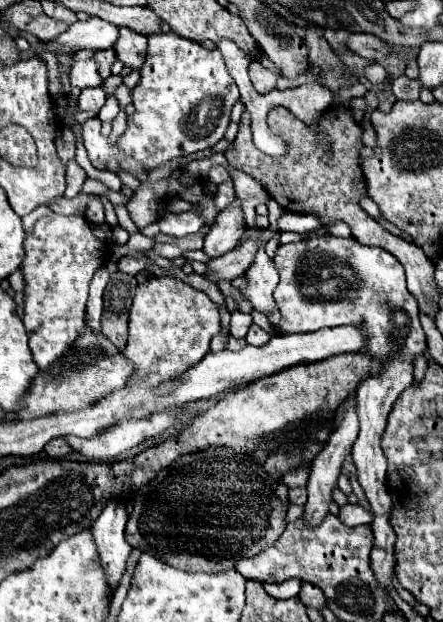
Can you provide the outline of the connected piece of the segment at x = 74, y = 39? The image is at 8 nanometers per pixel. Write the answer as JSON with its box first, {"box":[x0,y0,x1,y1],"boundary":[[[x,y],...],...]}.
{"box":[48,16,118,52],"boundary":[[[90,16],[84,22],[74,22],[58,40],[48,44],[48,50],[54,52],[56,44],[68,44],[76,48],[92,48],[92,50],[106,50],[112,48],[118,40],[118,28],[116,24],[110,24],[102,18]]]}

